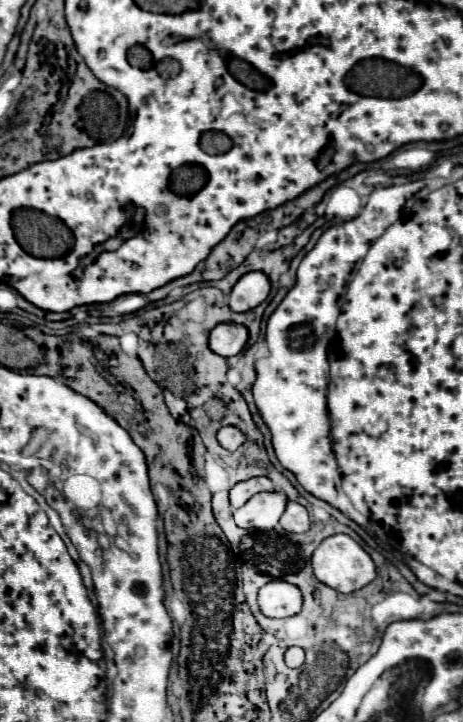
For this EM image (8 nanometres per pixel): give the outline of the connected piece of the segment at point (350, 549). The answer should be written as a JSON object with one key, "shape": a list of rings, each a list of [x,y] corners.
{"shape":[[[331,535],[323,539],[321,545],[313,551],[311,565],[315,569],[315,577],[339,593],[353,593],[353,587],[365,587],[367,581],[375,579],[373,559],[349,535]]]}

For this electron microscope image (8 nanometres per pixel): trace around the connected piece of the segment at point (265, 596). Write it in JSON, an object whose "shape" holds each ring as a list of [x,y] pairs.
{"shape":[[[271,581],[259,591],[259,609],[263,615],[281,619],[291,617],[301,611],[301,591],[285,581]]]}

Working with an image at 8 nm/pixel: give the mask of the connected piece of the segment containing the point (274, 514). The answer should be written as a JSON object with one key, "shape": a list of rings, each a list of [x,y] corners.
{"shape":[[[261,491],[253,495],[243,507],[239,507],[233,517],[243,529],[269,531],[275,529],[279,517],[287,507],[287,495],[283,491]]]}

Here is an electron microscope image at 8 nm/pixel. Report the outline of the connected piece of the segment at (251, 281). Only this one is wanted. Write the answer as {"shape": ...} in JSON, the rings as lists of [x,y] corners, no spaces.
{"shape":[[[253,271],[249,275],[243,275],[235,283],[235,287],[229,295],[229,307],[237,313],[251,311],[267,299],[269,289],[271,289],[269,279],[267,279],[267,275],[261,275],[261,271]]]}

